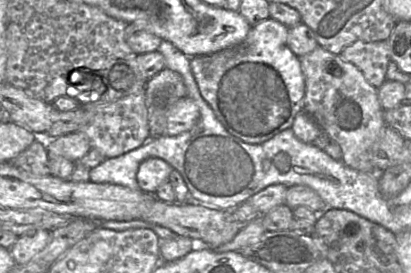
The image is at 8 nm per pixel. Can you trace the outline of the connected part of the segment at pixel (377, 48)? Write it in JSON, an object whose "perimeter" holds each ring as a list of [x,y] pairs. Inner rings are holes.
{"perimeter":[[[355,41],[345,47],[339,56],[355,65],[374,88],[379,89],[386,81],[390,62],[388,41]]]}

